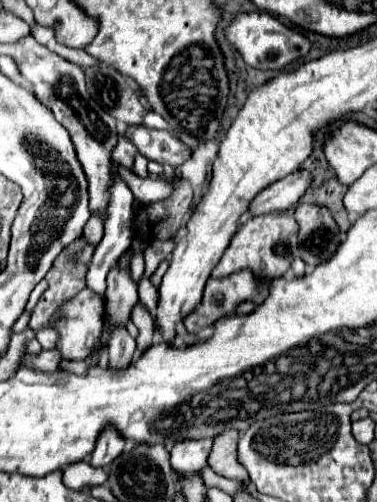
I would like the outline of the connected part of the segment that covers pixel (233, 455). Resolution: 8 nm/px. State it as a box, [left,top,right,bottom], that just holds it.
[207,430,249,482]

